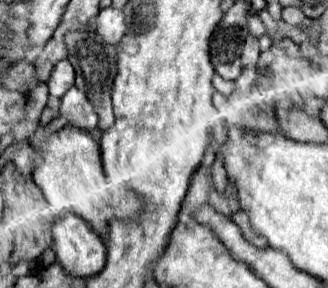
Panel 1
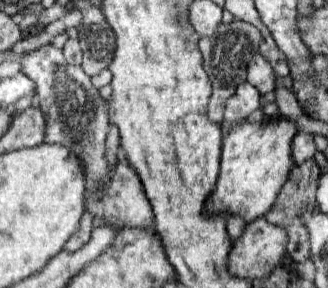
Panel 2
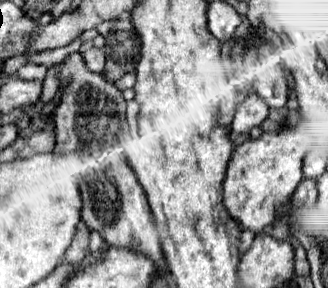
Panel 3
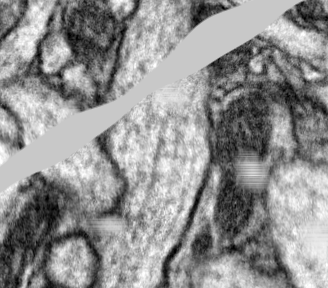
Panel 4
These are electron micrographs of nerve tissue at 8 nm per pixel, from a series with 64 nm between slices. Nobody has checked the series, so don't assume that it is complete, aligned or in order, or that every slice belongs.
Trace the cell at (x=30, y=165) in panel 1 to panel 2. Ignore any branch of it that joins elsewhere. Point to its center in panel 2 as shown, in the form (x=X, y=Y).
(x=302, y=147)

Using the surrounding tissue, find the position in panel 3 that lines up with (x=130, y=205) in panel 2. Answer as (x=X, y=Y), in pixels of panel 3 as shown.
(x=135, y=216)

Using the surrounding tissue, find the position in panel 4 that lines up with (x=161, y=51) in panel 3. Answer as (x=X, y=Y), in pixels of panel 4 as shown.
(x=177, y=26)

